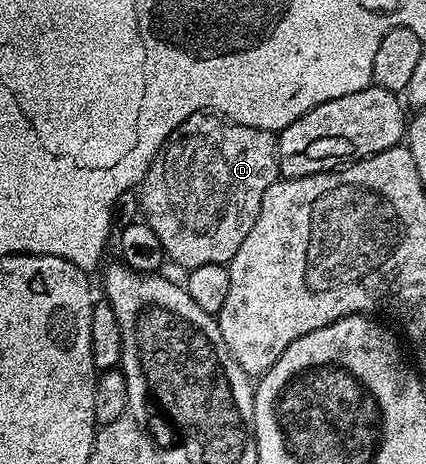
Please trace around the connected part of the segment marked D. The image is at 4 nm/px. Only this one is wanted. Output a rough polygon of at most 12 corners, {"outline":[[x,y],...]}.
{"outline":[[195,112],[139,185],[184,270],[228,265],[280,176],[277,137]]}

